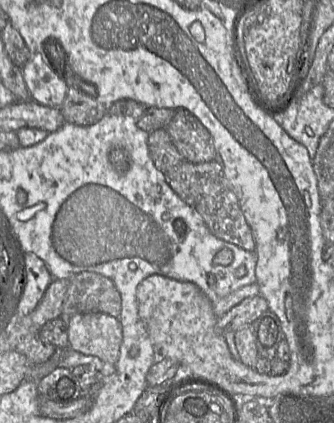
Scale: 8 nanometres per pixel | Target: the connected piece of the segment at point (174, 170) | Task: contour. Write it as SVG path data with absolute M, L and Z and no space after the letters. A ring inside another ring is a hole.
M166 128L149 133L148 148L154 165L164 175L169 186L185 203L200 214L209 230L217 238L249 252L256 252L256 242L252 230L218 161L189 162L179 153Z

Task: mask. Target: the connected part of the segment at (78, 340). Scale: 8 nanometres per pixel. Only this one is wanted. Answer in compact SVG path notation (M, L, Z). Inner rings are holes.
M105 313L75 314L67 319L69 348L115 365L123 330L119 318Z

